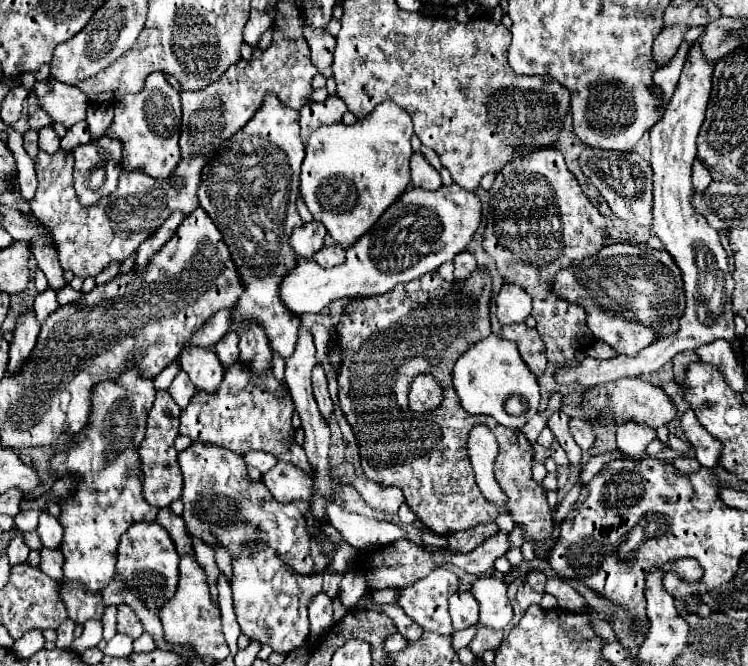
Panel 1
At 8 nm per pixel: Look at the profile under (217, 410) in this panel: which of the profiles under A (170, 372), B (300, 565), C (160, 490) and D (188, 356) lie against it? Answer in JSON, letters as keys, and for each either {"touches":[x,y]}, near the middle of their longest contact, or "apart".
{"A":"apart","B":{"touches":[217,446]},"C":{"touches":[179,422]},"D":{"touches":[218,386]}}

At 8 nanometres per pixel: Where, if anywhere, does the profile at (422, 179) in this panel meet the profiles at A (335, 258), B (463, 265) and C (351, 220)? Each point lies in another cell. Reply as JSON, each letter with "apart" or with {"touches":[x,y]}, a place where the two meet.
{"A":"apart","B":"apart","C":{"touches":[409,168]}}

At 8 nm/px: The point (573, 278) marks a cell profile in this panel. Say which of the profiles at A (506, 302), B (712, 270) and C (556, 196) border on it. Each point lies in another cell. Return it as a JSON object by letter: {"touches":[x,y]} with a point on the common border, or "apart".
{"A":"apart","B":{"touches":[681,313]},"C":{"touches":[573,301]}}

